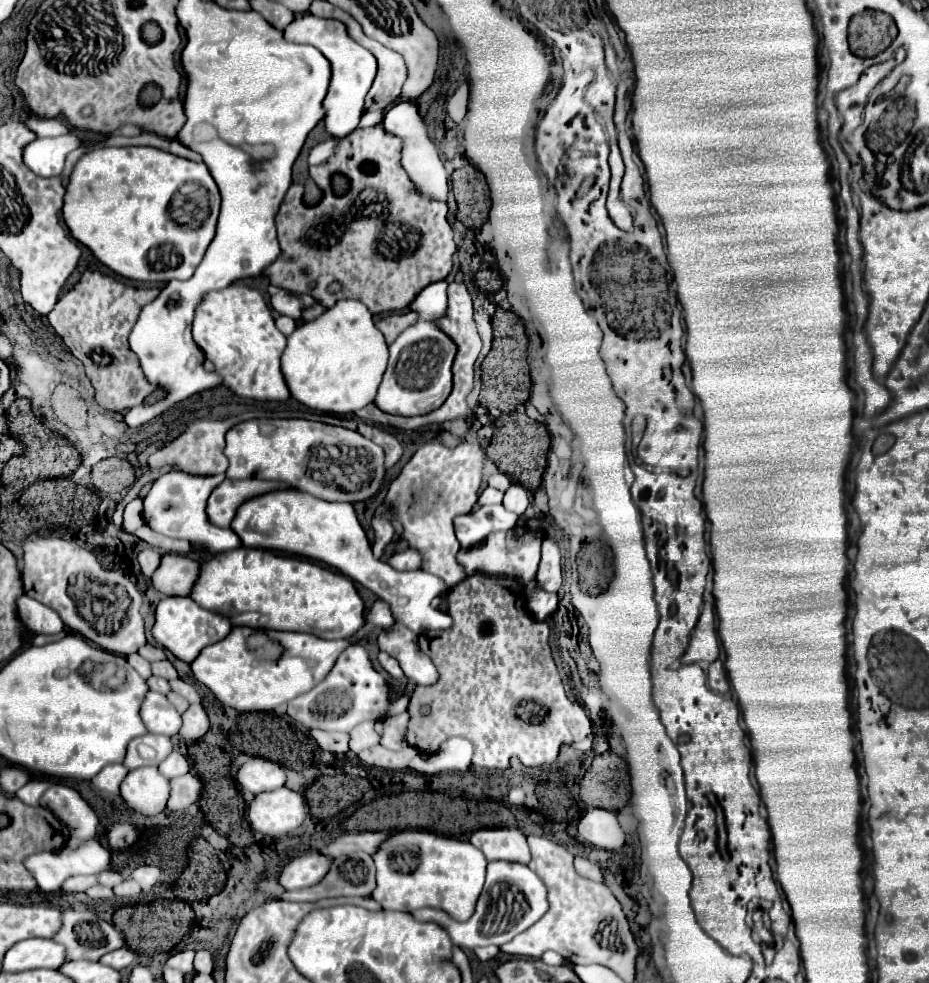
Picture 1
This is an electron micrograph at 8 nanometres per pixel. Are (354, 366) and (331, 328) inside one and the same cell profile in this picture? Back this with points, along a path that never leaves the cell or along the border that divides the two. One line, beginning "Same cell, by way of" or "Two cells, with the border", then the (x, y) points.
Same cell, by way of (343, 350)

